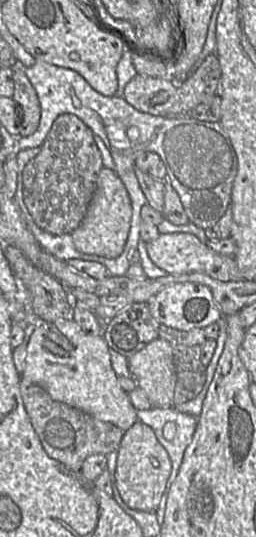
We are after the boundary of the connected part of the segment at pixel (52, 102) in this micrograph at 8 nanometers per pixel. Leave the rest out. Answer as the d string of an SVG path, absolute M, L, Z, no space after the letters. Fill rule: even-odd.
M35 61L34 65L24 69L24 73L37 93L41 118L32 135L17 137L18 151L41 147L55 119L61 114L73 114L93 132L104 167L112 169L121 178L132 205L128 239L123 253L114 259L80 252L70 234L53 235L41 229L26 209L20 208L27 227L43 250L65 262L69 259L97 262L106 267L110 276L124 276L132 265L138 263L142 223L140 211L147 200L139 185L134 163L144 152L159 155L167 171L165 183L169 183L178 193L189 222L202 229L211 228L230 209L238 159L229 136L219 122L201 121L188 116L155 116L138 111L121 96L104 96L95 91L77 72L46 62Z

